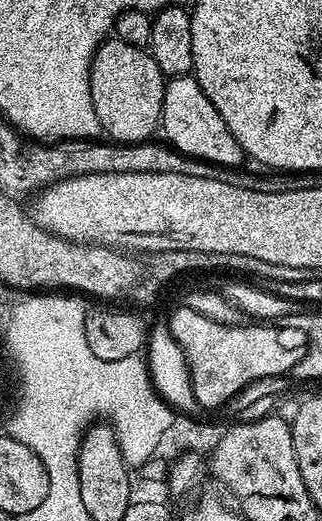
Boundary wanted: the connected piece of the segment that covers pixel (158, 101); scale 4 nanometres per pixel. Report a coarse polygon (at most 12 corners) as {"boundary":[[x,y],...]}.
{"boundary":[[104,40],[89,90],[117,144],[160,131],[165,77],[147,48]]}

